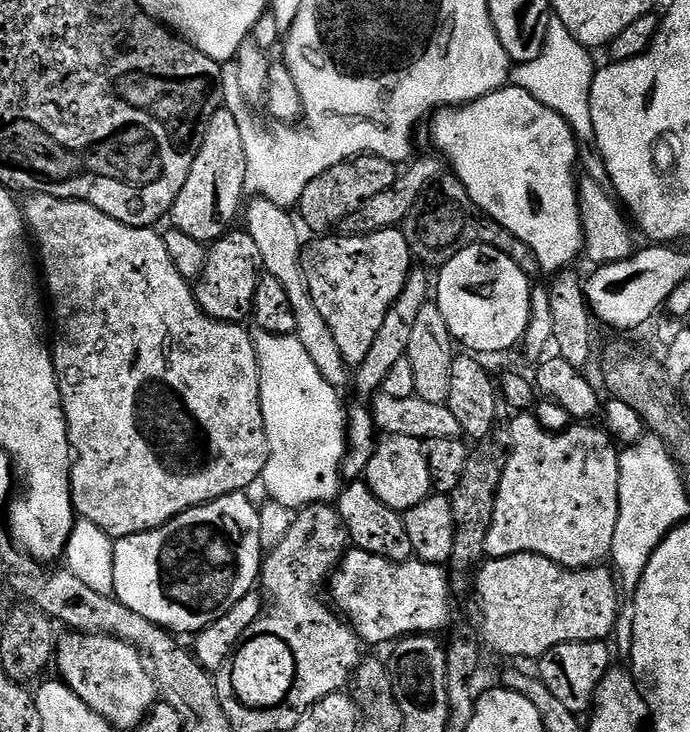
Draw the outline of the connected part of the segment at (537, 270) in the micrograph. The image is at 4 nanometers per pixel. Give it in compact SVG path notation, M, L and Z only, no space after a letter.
M452 174L437 180L420 195L418 202L414 202L414 210L410 210L404 220L402 231L413 257L432 270L450 262L454 254L471 244L485 244L509 256L529 278L535 278L542 272L538 258L534 258L534 250L530 250L530 246L526 246L522 238L514 238L514 234L506 230L506 226L494 222L490 214L483 212L470 198L466 186L462 186L462 182Z

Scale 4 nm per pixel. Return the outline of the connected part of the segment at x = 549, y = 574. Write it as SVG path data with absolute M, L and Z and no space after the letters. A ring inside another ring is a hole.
M523 552L485 559L475 576L476 608L480 611L483 643L488 643L494 651L504 656L525 656L535 661L554 646L587 640L607 641L616 631L622 593L611 567L564 568L558 562L550 562L550 558L542 554Z

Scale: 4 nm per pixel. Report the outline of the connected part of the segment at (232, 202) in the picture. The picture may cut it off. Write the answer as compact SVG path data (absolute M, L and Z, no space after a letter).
M222 106L214 118L210 118L198 158L194 158L194 166L190 166L190 178L186 178L186 186L182 186L182 194L178 194L174 202L170 213L171 227L205 242L220 239L241 215L246 200L245 182L246 146L242 146L242 130L238 130L234 114Z

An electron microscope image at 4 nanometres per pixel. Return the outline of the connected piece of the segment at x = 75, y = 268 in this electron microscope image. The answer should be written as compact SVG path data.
M37 192L31 193L25 200L28 201L23 201L22 204L24 223L38 249L43 287L44 284L48 287L48 296L52 299L50 347L68 423L68 437L75 456L72 461L72 507L75 515L79 519L94 522L94 526L111 536L113 541L118 541L160 528L188 508L209 504L231 492L244 492L255 480L257 483L264 475L269 450L260 401L260 363L254 350L251 331L244 324L212 320L200 309L193 285L184 280L178 270L174 270L174 262L166 250L164 237L159 231L156 233L155 227L135 228L122 222L114 222L110 214L102 214L102 210L81 200L63 200Z

